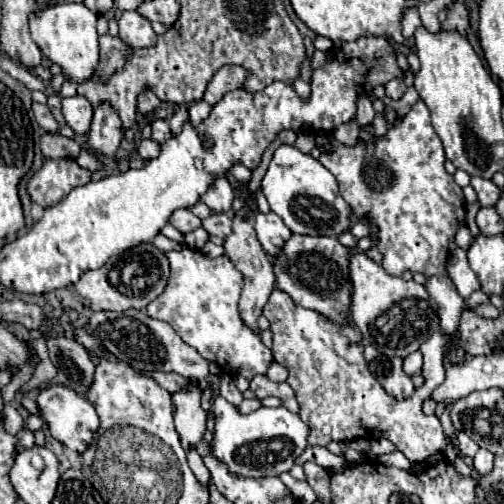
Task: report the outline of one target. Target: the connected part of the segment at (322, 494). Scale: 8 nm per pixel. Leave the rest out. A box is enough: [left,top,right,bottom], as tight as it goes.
[302,461,330,501]

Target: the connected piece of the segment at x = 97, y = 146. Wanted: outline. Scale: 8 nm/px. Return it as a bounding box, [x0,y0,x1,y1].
[88,103,122,157]

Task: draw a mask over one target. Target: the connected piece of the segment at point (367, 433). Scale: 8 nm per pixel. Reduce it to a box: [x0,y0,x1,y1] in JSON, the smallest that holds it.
[262,289,448,463]

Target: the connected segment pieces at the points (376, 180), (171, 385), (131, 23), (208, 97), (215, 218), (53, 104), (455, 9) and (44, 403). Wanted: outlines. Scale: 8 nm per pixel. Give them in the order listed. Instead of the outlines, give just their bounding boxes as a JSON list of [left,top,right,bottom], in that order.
[[320,99,466,275],[144,371,186,393],[118,11,156,47],[204,65,246,105],[202,215,232,239],[48,93,64,125],[442,1,468,37],[36,383,100,453]]

